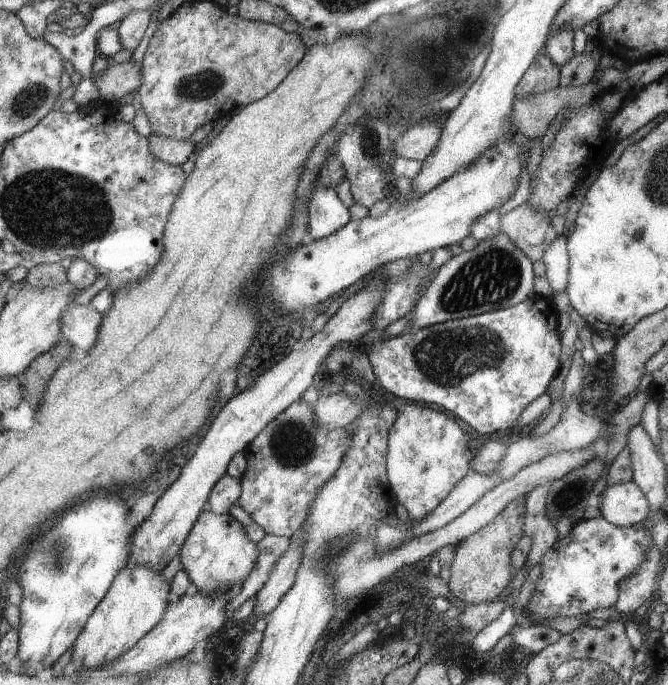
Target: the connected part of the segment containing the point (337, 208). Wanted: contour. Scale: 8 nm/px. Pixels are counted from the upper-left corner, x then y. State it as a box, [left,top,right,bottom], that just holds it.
[307,181,349,240]

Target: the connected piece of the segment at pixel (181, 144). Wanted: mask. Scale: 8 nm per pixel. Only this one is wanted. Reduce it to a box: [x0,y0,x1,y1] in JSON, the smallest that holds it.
[147,133,197,166]

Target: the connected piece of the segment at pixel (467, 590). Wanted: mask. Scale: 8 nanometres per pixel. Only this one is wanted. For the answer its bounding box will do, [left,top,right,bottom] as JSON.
[446,495,526,605]

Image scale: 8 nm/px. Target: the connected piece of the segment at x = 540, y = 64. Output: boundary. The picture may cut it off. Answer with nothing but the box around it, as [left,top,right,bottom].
[514,54,559,95]

